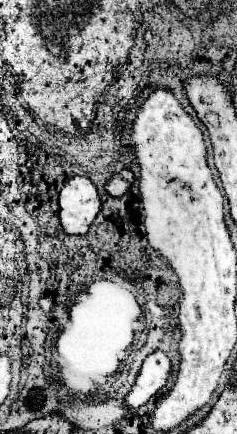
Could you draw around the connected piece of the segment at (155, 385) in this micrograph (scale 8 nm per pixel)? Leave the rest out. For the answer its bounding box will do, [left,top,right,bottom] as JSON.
[125,350,171,408]

